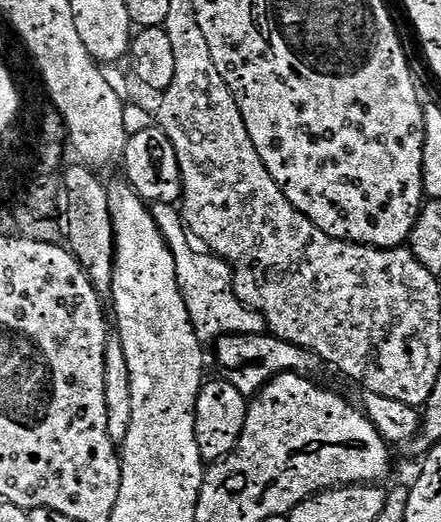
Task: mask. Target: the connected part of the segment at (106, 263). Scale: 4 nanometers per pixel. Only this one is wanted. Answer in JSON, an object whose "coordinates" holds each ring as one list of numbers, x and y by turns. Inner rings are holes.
{"coordinates":[[76,164,71,167,65,176,67,241,70,251,81,262,87,276,101,294,108,293,112,284,114,272,114,216,111,215,108,204,108,187,96,177,90,167]]}

